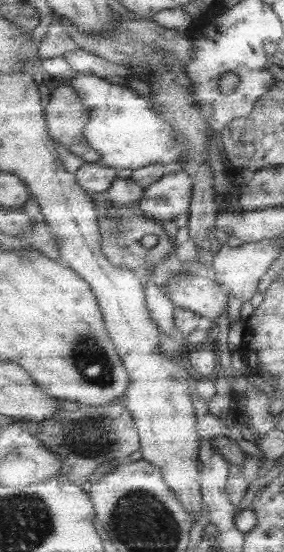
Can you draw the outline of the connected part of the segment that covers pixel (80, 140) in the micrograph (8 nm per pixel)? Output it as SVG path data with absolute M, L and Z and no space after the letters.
M71 86L56 89L47 102L48 126L53 139L79 155L86 163L98 163L103 160L103 154L89 143L84 132L92 118L90 115L92 112L89 111L89 107L85 107L81 95Z

